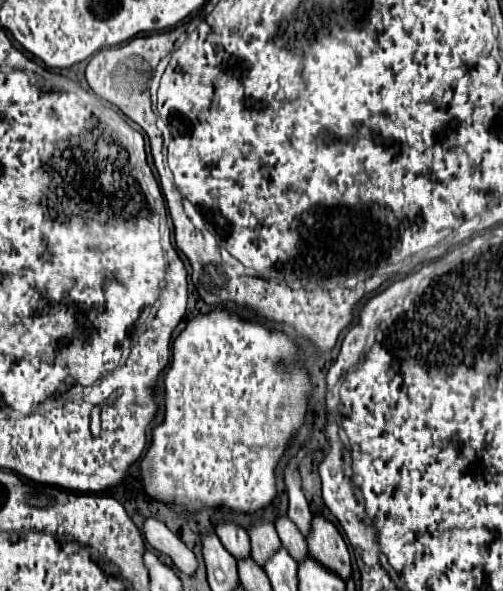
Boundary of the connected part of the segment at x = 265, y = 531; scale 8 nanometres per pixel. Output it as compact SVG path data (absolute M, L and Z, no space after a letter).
M258 522L256 526L252 526L248 530L250 540L252 540L252 558L256 560L256 564L260 564L260 568L264 568L264 560L268 560L268 556L272 556L272 552L276 552L276 548L282 548L280 538L274 530L272 522Z

